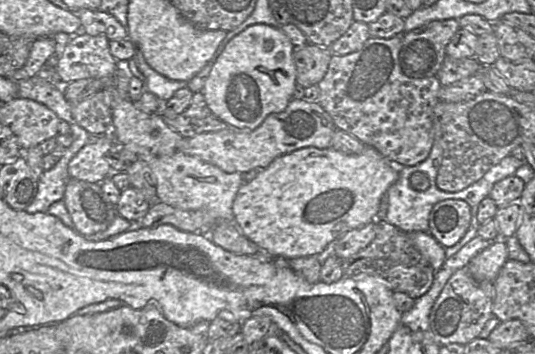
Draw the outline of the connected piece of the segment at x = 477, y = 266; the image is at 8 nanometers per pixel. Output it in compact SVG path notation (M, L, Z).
M497 239L469 261L468 270L476 281L493 282L496 279L500 269L509 259L505 240Z

